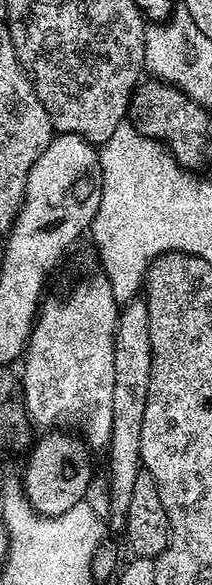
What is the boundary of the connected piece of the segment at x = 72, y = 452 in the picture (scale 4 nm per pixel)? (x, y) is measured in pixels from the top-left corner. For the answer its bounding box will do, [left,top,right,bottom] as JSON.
[22,430,92,516]

